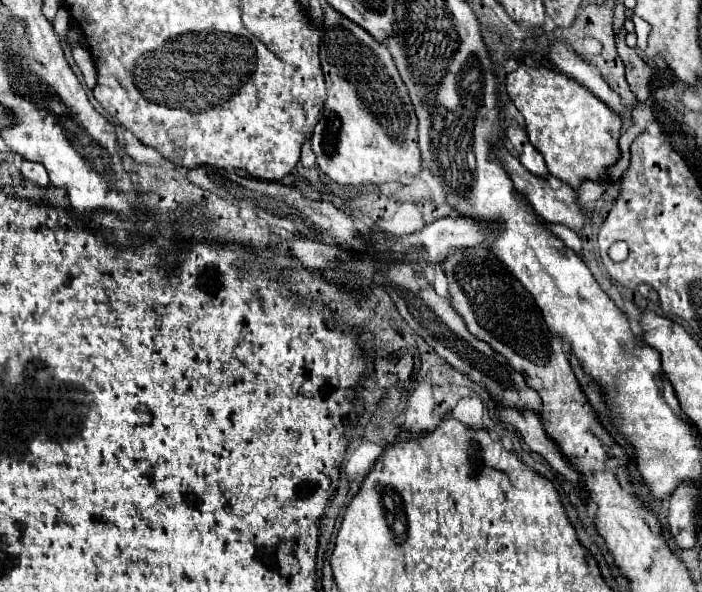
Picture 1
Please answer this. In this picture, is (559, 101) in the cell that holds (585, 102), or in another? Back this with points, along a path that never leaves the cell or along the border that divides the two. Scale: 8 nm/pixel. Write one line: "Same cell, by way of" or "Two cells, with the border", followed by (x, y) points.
Same cell, by way of (571, 106)

